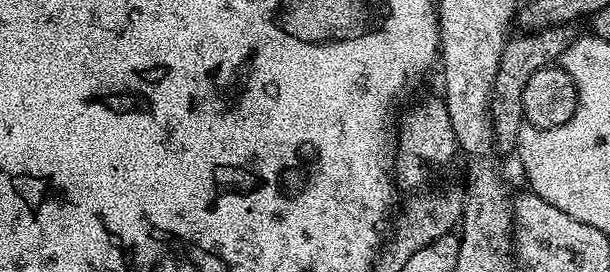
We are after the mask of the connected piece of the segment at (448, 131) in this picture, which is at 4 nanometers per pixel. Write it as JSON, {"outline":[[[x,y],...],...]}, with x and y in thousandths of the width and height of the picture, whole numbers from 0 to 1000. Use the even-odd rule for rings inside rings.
{"outline":[[[720,357],[702,360],[690,390],[675,390],[661,408],[652,449],[649,500],[649,574],[646,585],[646,665],[651,688],[682,706],[713,625],[721,625],[746,566],[751,566],[744,471],[738,456],[734,393]]]}

